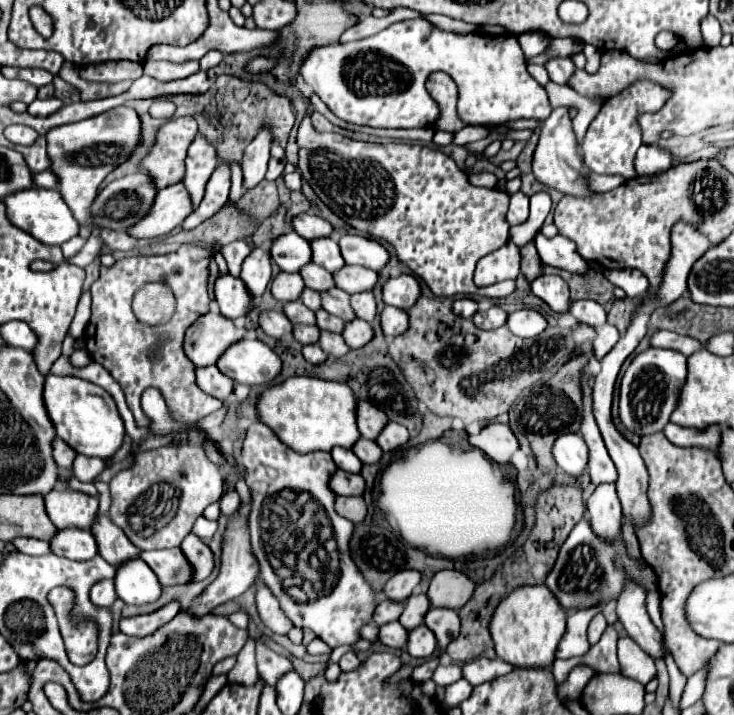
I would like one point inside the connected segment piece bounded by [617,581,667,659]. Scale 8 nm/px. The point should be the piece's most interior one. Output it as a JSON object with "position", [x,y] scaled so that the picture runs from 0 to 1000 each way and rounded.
{"position":[860,852]}

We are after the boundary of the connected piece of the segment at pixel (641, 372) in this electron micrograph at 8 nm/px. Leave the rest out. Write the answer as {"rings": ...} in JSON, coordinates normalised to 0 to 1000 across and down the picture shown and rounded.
{"rings":[[[881,488],[857,508],[843,547],[843,586],[854,603],[876,611],[901,603],[922,569],[925,550],[936,530],[936,499],[914,488]]]}

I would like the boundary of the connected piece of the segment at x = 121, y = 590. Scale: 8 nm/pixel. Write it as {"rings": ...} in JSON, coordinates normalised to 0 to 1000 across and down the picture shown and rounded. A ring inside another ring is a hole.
{"rings":[[[192,782],[168,787],[159,796],[157,824],[162,838],[168,838],[173,846],[208,843],[222,829],[219,818],[214,815],[214,804],[208,804],[208,799]]]}

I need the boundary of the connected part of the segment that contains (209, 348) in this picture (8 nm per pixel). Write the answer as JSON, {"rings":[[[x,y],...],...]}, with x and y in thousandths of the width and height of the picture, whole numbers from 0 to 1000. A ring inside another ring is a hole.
{"rings":[[[290,432],[257,457],[252,469],[252,494],[268,513],[285,513],[296,508],[296,502],[307,494],[307,485],[331,474],[334,466],[334,457],[320,457],[315,446],[307,446]]]}

